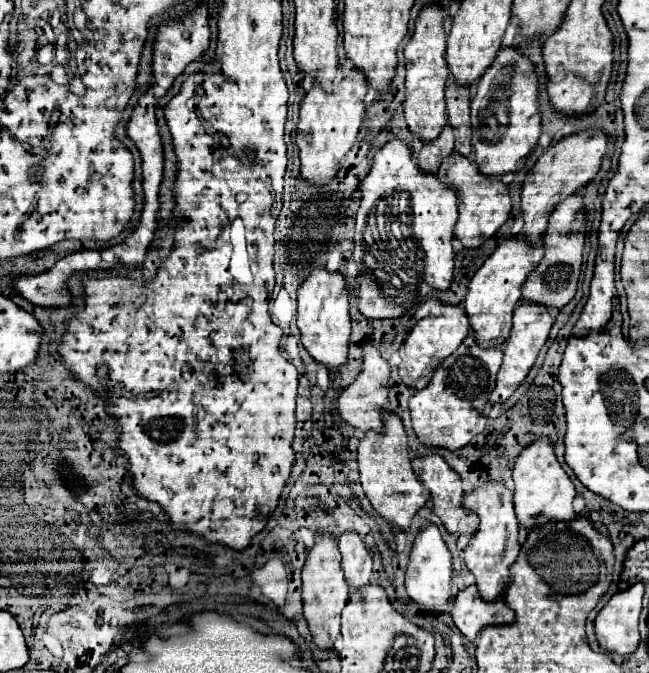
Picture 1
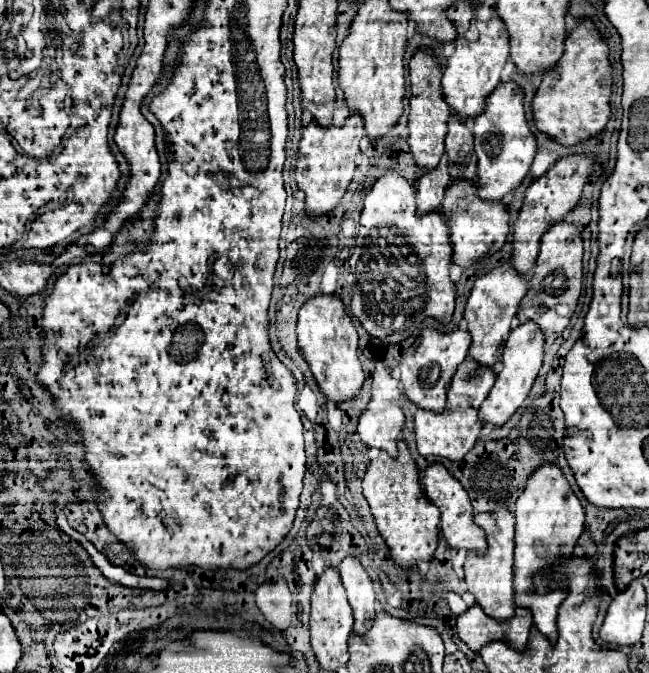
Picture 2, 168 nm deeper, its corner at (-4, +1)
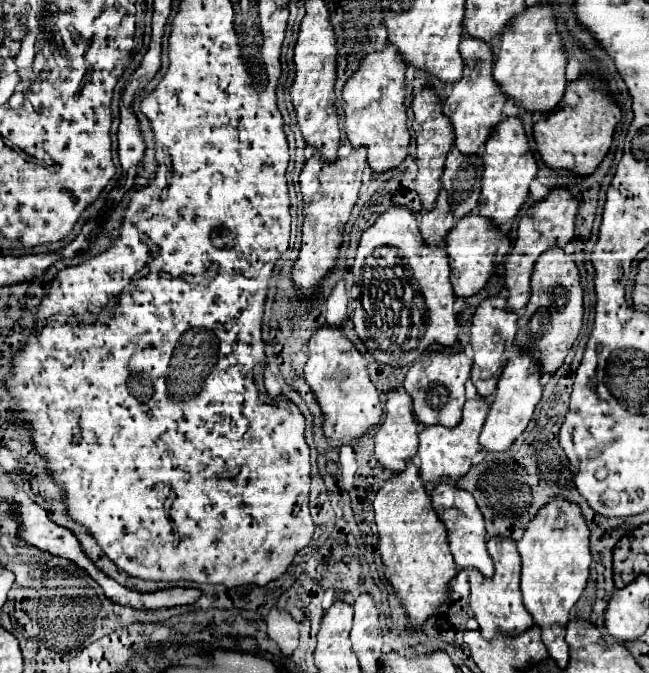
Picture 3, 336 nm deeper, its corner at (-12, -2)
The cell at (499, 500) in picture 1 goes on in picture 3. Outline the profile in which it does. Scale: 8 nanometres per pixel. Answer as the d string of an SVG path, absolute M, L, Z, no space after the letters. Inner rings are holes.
M494 536L488 540L488 552L494 560L496 572L494 576L484 576L478 570L470 570L470 608L478 618L480 630L484 638L494 638L496 632L506 632L516 636L528 630L534 620L522 604L520 594L520 554L516 550L516 542L508 536Z

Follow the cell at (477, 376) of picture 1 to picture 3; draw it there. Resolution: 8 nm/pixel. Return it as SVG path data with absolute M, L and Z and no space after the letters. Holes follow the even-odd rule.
M476 396L476 398L470 398L466 400L464 404L464 414L462 414L462 422L456 426L456 428L444 428L440 424L436 426L426 426L422 432L420 432L420 448L418 448L418 456L422 460L420 464L420 474L422 474L422 480L424 484L426 482L436 482L438 478L442 476L450 476L452 480L464 476L470 466L472 466L472 458L474 454L480 450L480 442L478 442L478 436L480 436L480 430L482 430L482 424L484 424L484 418L490 410L490 404L486 402L486 398L482 396Z

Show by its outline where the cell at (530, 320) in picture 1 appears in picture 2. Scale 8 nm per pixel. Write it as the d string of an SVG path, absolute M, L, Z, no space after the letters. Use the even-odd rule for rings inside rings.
M536 323L518 325L510 333L510 337L508 337L508 341L504 343L504 349L502 349L502 371L498 373L496 383L490 389L490 395L486 397L486 401L482 403L482 407L478 411L480 421L484 425L492 423L496 427L502 427L518 411L518 407L528 397L528 393L532 389L532 383L534 383L534 379L536 379L536 375L540 371L542 349L544 349L544 333L536 327Z

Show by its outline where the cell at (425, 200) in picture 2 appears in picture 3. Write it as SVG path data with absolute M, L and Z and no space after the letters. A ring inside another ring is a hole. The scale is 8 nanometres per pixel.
M442 188L432 210L420 214L420 232L428 244L444 244L444 236L454 226L454 216L448 204L448 194Z

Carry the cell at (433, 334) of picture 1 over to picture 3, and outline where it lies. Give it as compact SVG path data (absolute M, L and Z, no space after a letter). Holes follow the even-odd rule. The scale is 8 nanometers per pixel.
M434 350L420 362L412 364L404 378L404 390L414 400L414 414L418 422L432 426L442 424L446 428L454 428L460 422L462 406L466 402L464 396L464 384L470 378L472 360L462 352L446 352L446 350Z

